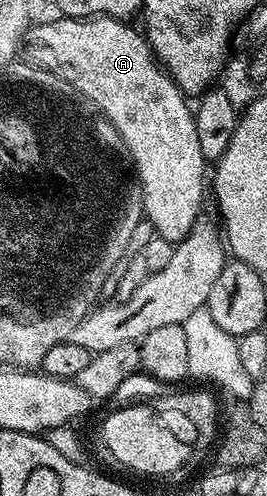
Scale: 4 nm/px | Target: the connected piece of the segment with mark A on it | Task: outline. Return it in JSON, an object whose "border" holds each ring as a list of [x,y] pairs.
{"border":[[[96,16],[94,18],[64,18],[57,22],[50,22],[44,25],[31,26],[26,32],[25,52],[27,50],[26,59],[30,63],[35,64],[38,68],[61,77],[65,82],[69,82],[81,94],[90,96],[93,103],[100,108],[105,118],[113,124],[120,132],[124,144],[128,148],[128,154],[135,166],[135,172],[139,176],[139,181],[143,186],[144,192],[144,217],[155,227],[156,236],[165,238],[172,242],[178,242],[186,238],[191,232],[191,228],[195,225],[195,221],[200,219],[201,212],[199,207],[203,204],[203,167],[205,161],[201,154],[201,146],[197,142],[197,126],[195,125],[195,113],[192,105],[189,103],[188,97],[175,84],[175,79],[163,69],[162,64],[155,59],[155,53],[151,51],[151,46],[147,42],[147,37],[142,31],[139,32],[135,28],[130,28],[130,23],[122,20],[114,20],[112,16]]]}

